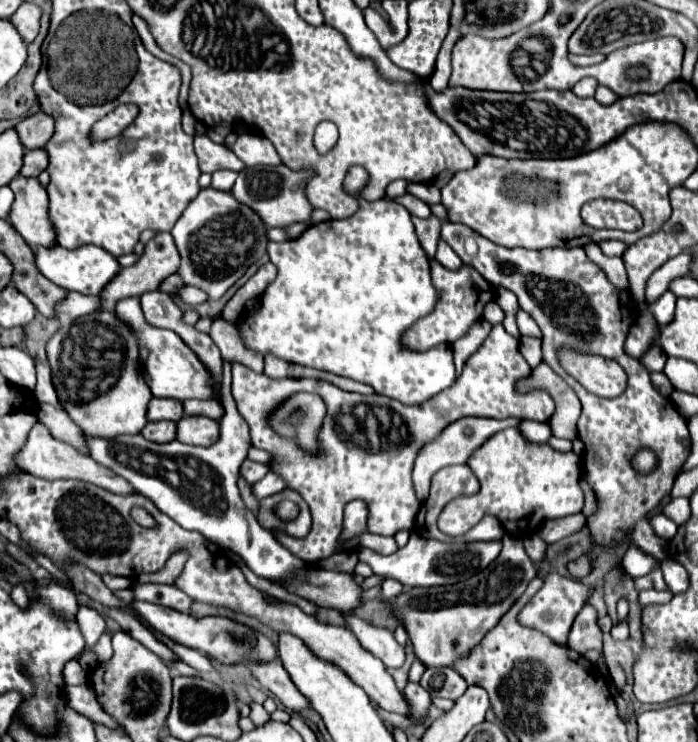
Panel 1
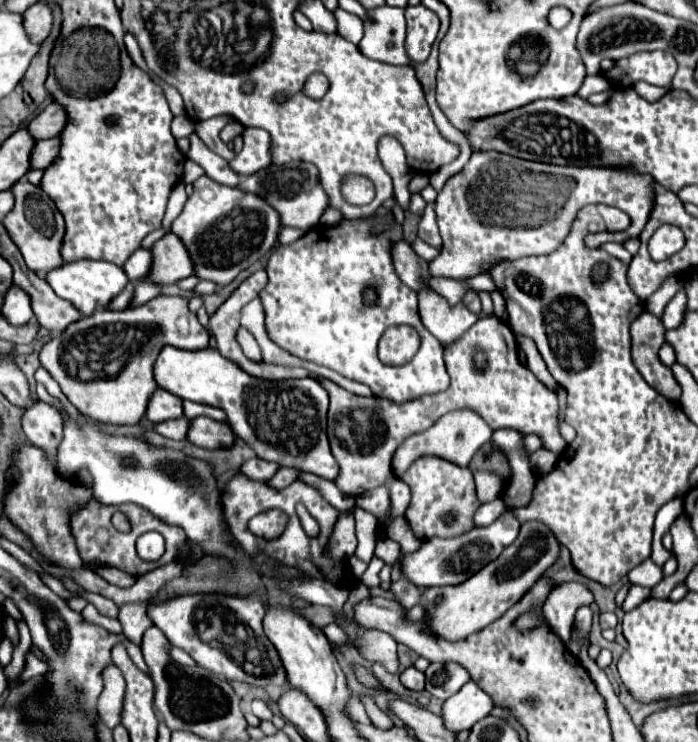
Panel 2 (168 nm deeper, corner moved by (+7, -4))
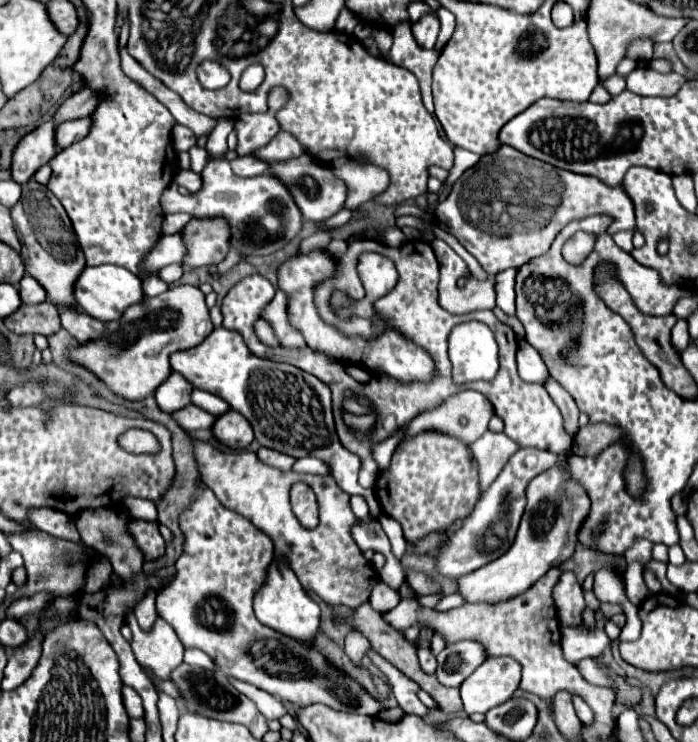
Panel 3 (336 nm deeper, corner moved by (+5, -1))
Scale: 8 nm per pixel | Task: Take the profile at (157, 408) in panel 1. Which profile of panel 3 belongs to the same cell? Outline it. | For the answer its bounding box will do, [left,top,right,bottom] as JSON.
[155,372,193,414]

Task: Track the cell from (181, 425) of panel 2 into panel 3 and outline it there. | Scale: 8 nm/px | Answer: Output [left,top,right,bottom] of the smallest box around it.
[173,404,215,432]

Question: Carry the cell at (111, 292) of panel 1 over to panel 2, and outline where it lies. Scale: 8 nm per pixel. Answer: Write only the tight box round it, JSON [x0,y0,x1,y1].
[147,233,193,285]

